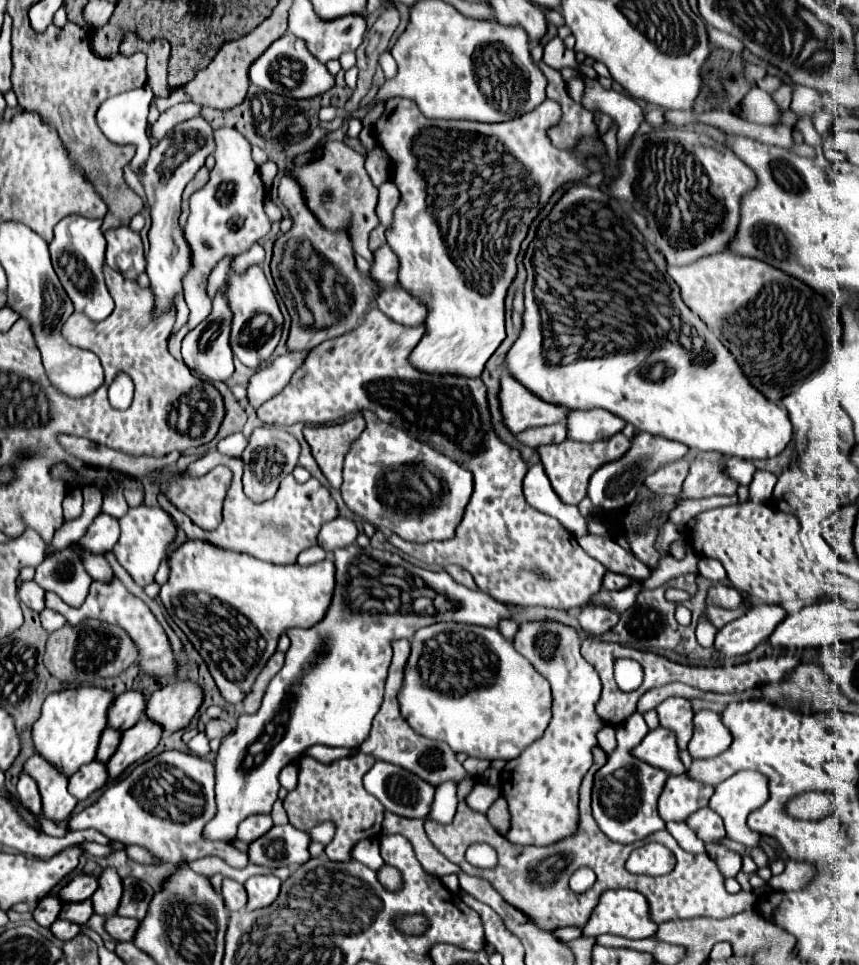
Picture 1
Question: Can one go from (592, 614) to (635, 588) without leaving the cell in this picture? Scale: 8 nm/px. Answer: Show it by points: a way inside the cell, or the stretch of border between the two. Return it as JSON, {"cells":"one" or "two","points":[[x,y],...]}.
{"cells":"two","points":[[589,603],[607,604],[607,607],[610,607],[611,609],[614,609],[615,611],[618,611],[620,613]]}

